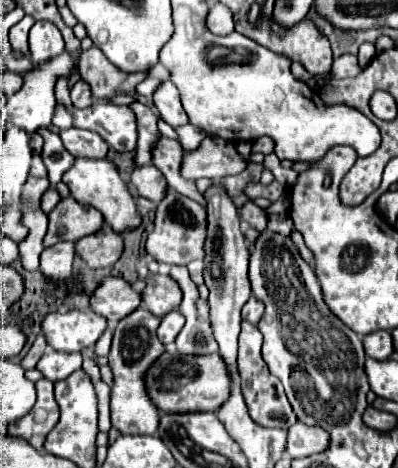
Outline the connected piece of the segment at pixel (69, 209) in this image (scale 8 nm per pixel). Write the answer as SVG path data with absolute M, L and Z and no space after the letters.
M72 196L62 198L58 206L48 214L48 232L44 246L58 242L76 242L82 236L88 236L102 228L102 214L90 206L74 202Z

